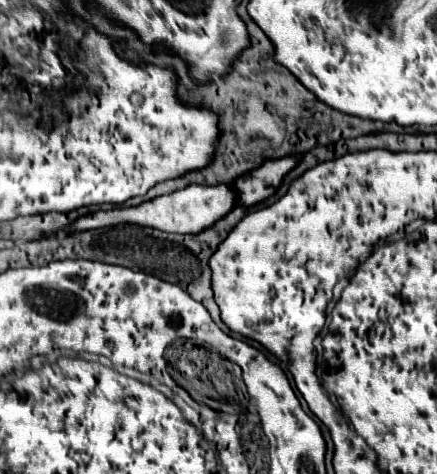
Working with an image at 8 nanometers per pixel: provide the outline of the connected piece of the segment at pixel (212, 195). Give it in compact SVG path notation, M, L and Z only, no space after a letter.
M192 184L184 190L172 192L168 196L154 198L150 202L144 202L134 208L120 208L120 210L106 210L106 212L92 212L86 216L80 216L70 224L66 232L82 232L82 230L92 230L92 228L104 228L120 222L130 222L130 224L146 224L150 228L158 228L162 232L176 232L176 234L196 234L206 230L210 224L214 224L218 218L226 216L234 208L234 196L230 196L230 186L220 184L218 188L210 186L200 186Z

